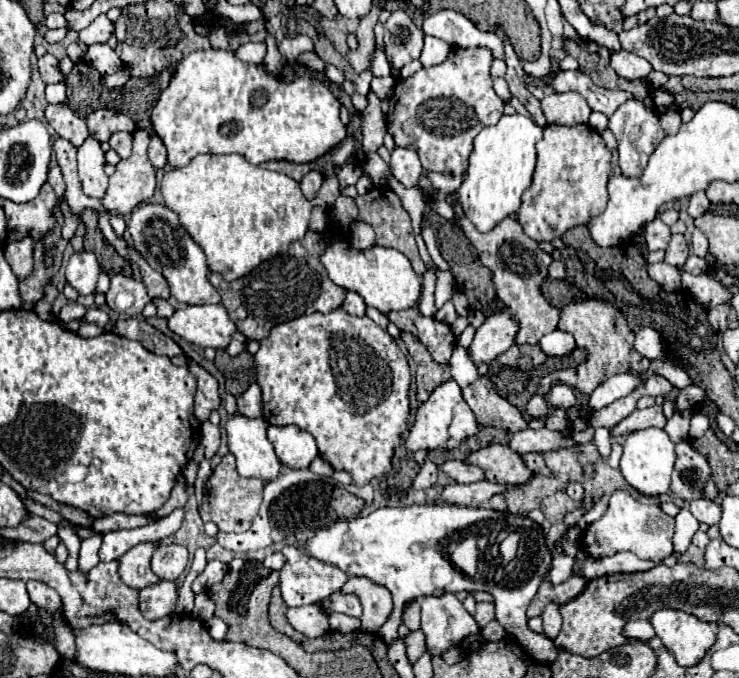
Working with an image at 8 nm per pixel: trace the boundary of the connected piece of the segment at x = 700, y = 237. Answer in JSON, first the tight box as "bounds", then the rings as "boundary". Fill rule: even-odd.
{"bounds":[692,228,708,258],"boundary":[[[698,228],[692,234],[692,254],[700,256],[700,258],[704,258],[708,254],[708,240],[706,240],[706,236]]]}

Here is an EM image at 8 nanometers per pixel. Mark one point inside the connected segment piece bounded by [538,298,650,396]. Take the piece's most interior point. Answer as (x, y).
(597, 326)

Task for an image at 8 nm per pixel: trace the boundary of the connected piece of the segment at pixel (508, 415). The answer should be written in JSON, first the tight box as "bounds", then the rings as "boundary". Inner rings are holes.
{"bounds":[462,376,528,434],"boundary":[[[480,376],[462,392],[464,400],[468,402],[468,406],[472,408],[482,426],[494,426],[510,434],[528,428],[528,422],[522,418],[520,410],[512,406],[506,398],[496,394],[494,382],[488,376]]]}

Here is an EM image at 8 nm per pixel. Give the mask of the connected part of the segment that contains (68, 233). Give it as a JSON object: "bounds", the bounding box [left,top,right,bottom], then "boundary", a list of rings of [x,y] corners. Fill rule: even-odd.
{"bounds":[60,202,78,240],"boundary":[[[62,202],[60,204],[60,208],[62,208],[62,212],[64,212],[64,224],[62,224],[62,238],[66,238],[66,240],[70,240],[72,236],[74,236],[74,232],[76,232],[76,226],[78,226],[78,216],[74,216],[70,210],[68,210],[68,206]]]}

